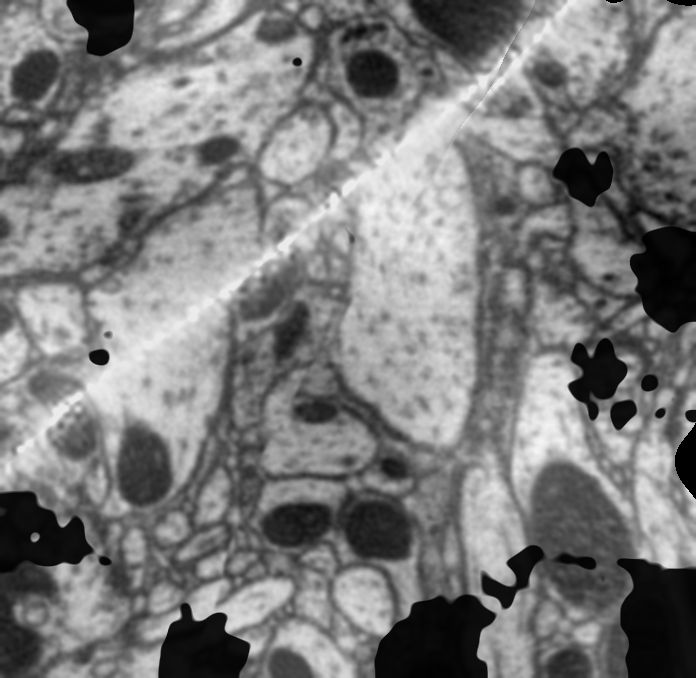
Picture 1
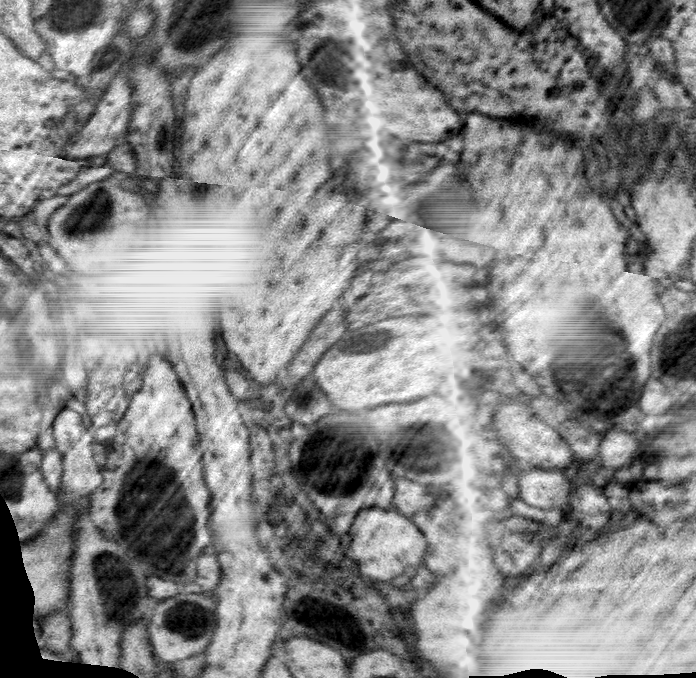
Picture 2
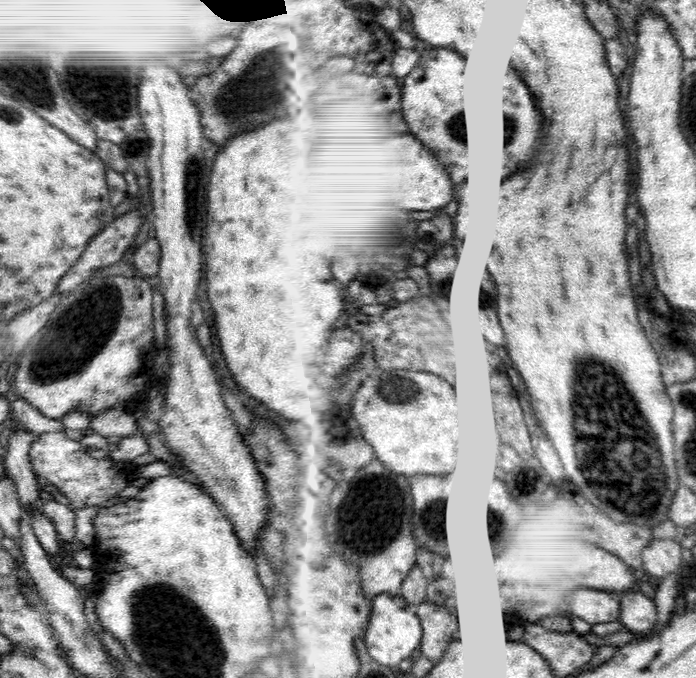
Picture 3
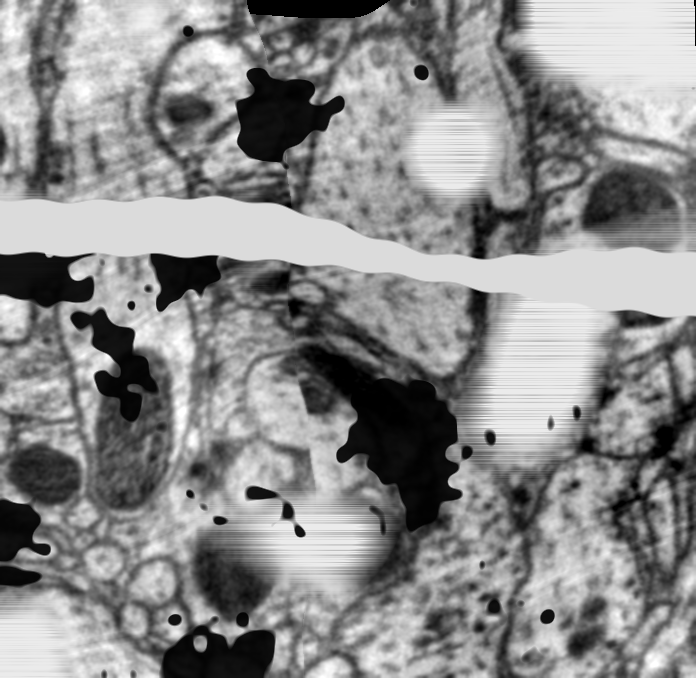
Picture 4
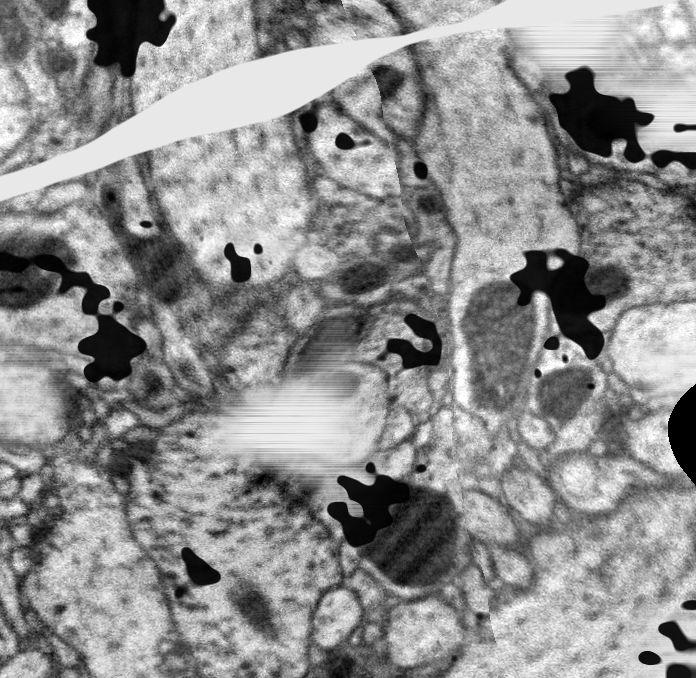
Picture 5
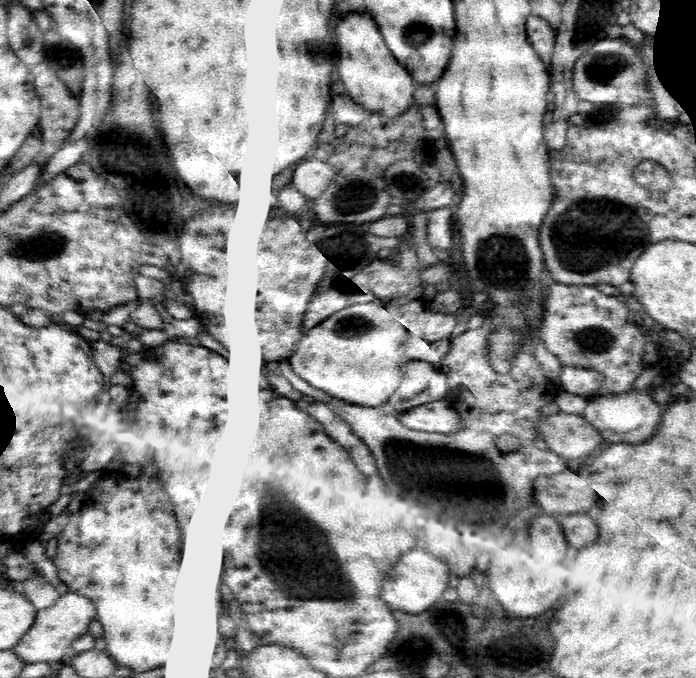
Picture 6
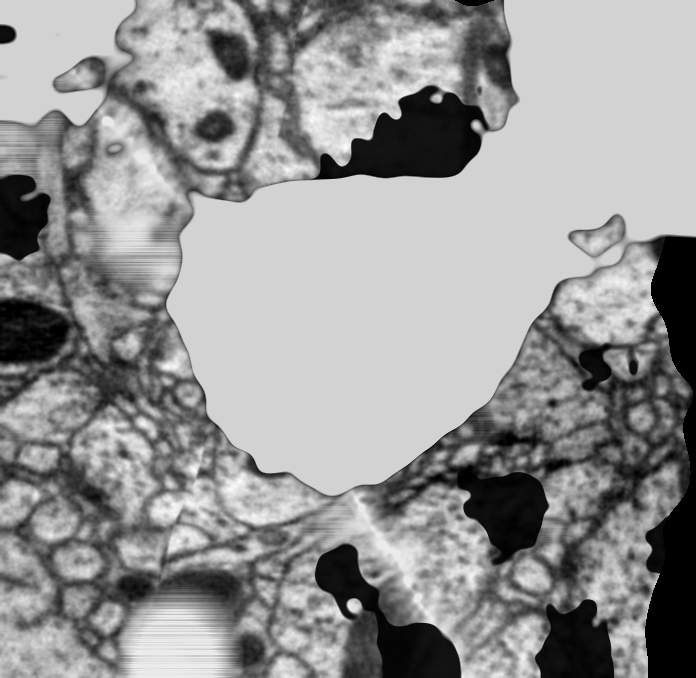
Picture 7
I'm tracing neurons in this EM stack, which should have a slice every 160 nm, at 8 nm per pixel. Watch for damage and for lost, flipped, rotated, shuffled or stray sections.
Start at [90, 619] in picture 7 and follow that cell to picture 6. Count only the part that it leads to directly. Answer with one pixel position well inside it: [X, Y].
[548, 541]

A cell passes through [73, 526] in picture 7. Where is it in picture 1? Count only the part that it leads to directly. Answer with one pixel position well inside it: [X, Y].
[134, 548]

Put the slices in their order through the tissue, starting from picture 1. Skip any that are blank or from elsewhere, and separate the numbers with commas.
1, 2, 3, 4, 5, 6, 7

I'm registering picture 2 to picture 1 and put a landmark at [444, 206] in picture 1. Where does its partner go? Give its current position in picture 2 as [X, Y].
[208, 153]

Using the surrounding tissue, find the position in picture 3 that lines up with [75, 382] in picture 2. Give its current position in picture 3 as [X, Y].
[42, 490]

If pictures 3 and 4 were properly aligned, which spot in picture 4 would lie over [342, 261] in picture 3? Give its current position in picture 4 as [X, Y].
[305, 291]

